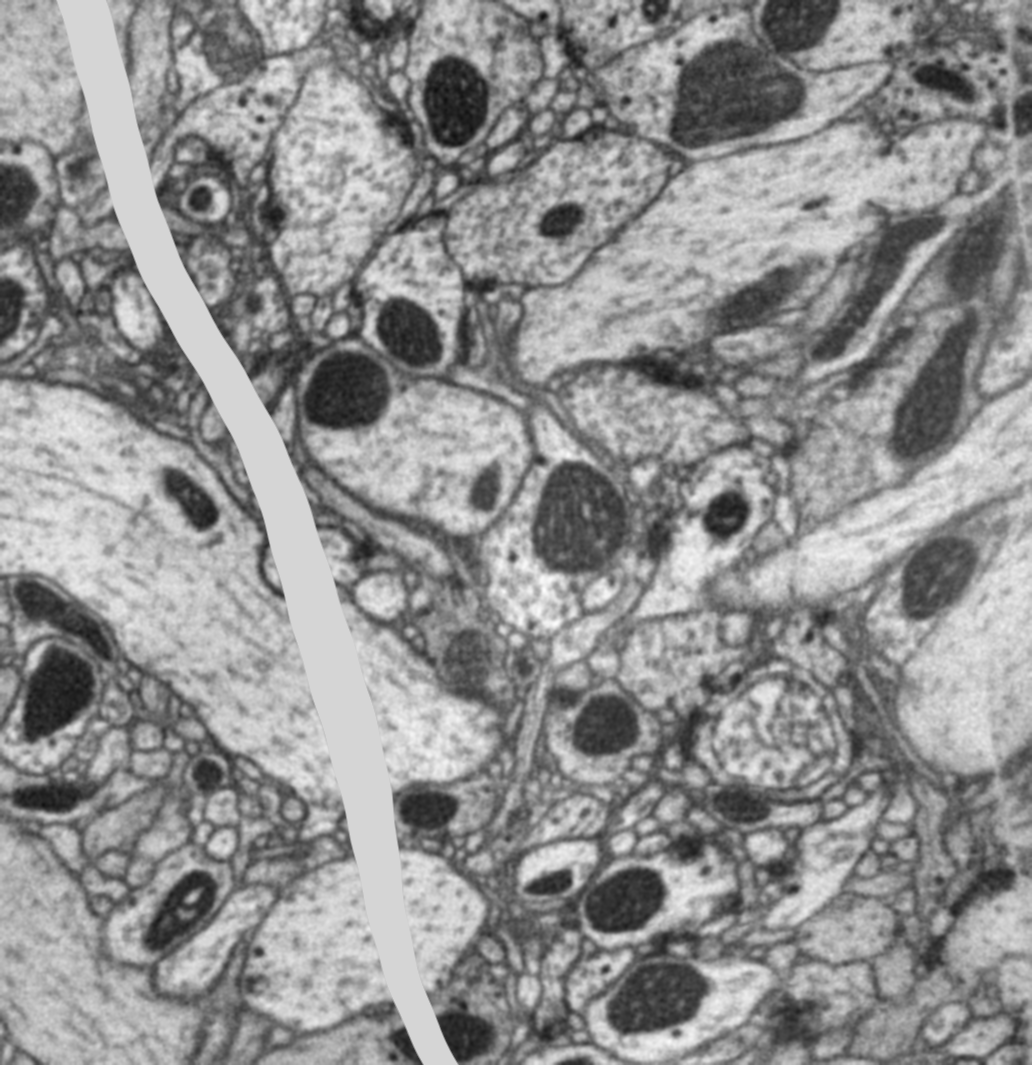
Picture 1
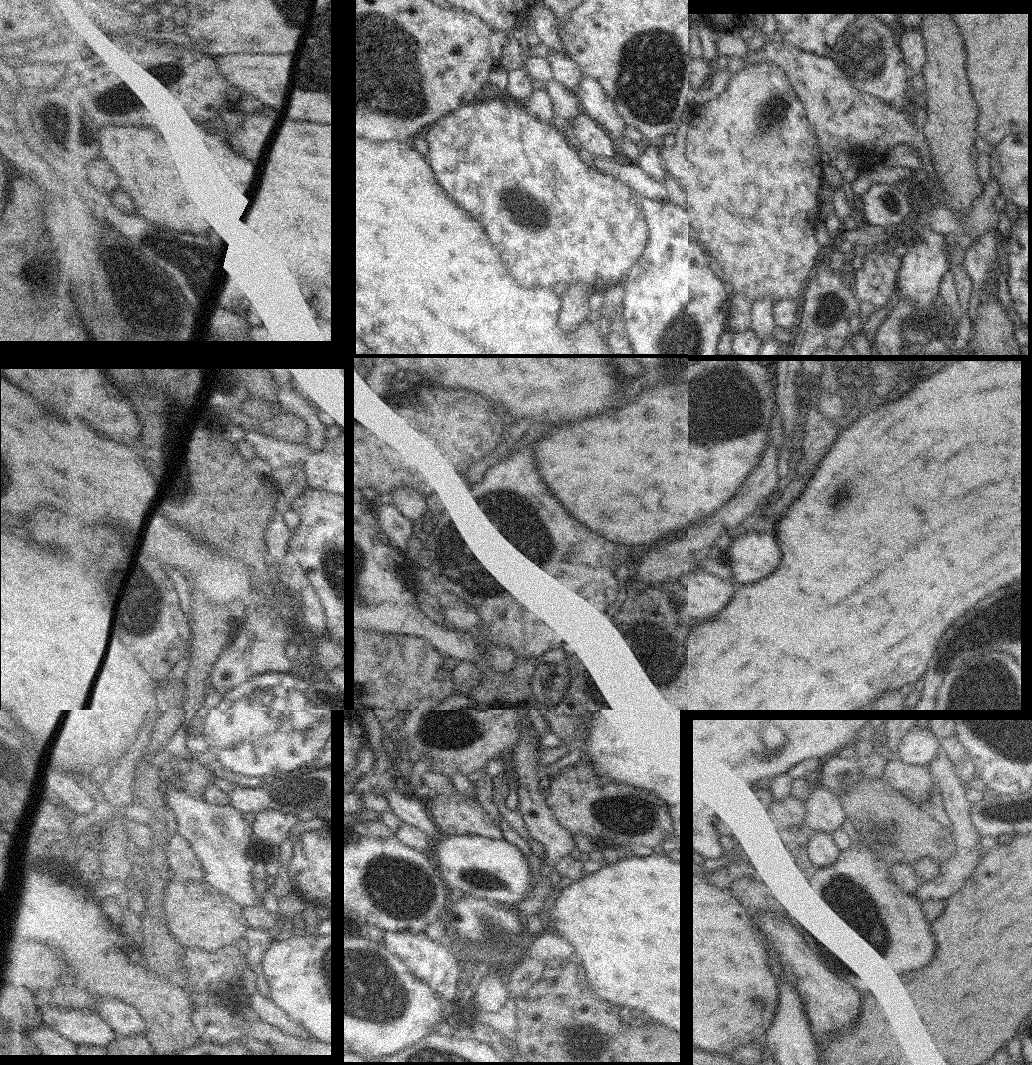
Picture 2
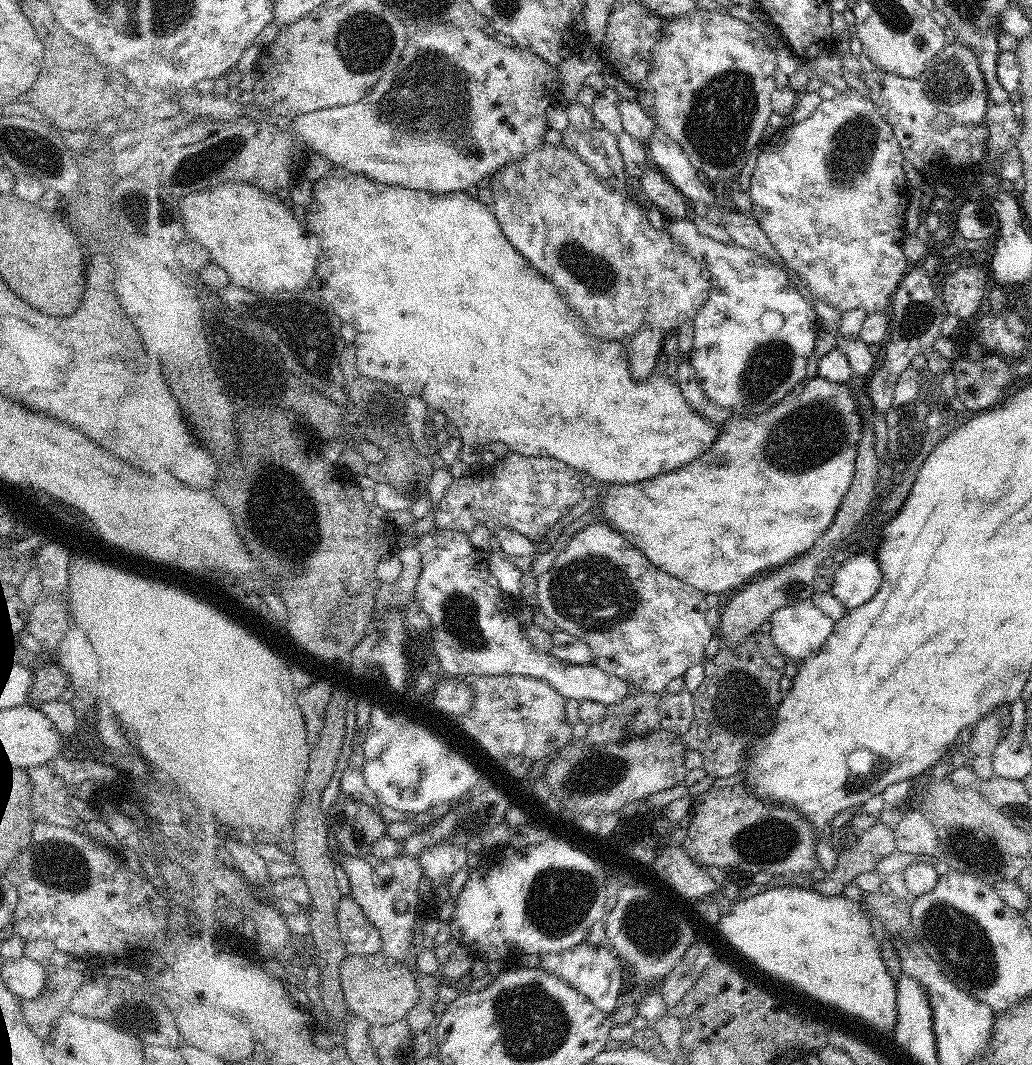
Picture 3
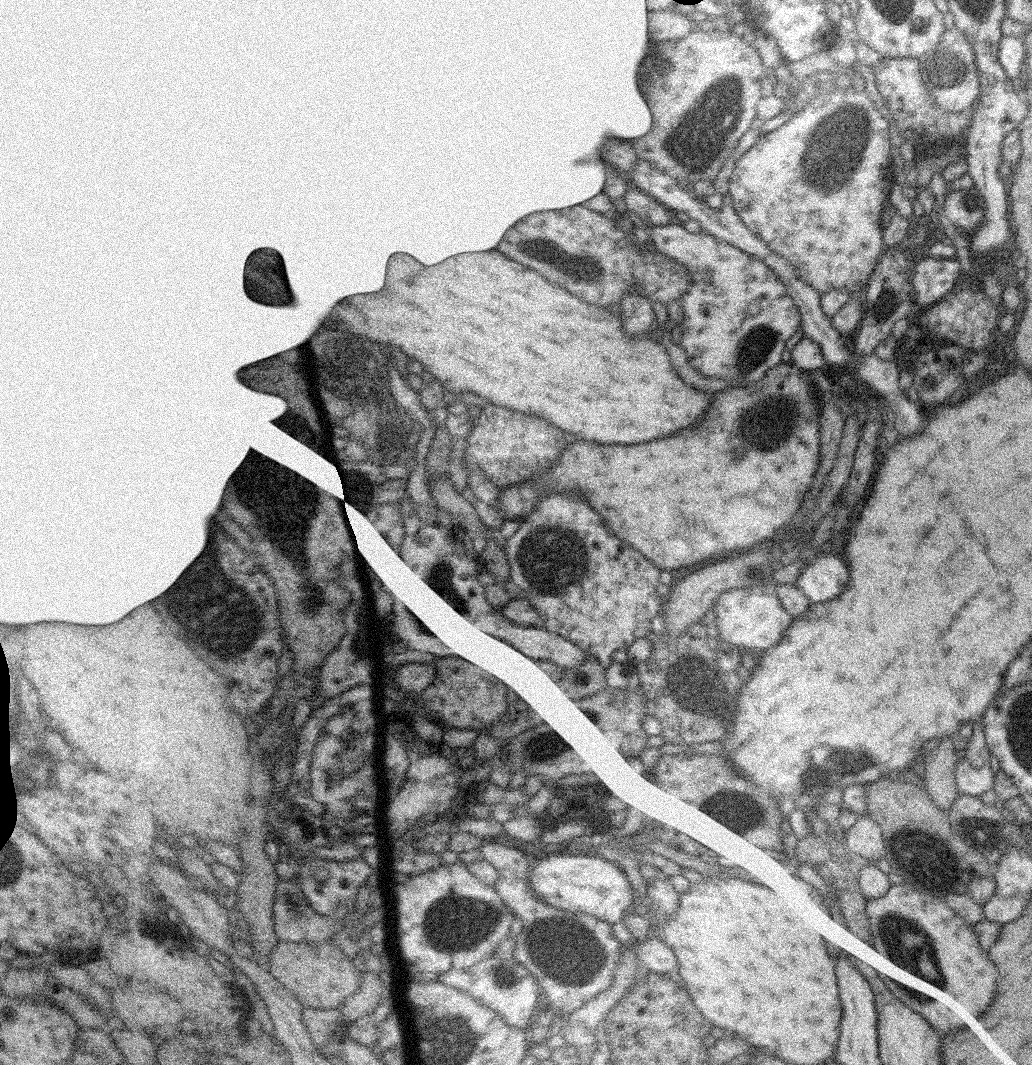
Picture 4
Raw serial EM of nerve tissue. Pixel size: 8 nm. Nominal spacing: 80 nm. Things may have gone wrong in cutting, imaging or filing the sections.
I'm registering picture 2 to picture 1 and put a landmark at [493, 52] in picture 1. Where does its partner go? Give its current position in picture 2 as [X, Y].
[608, 18]

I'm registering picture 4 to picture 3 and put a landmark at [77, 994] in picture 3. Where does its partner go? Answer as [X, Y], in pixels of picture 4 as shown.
[5, 984]

